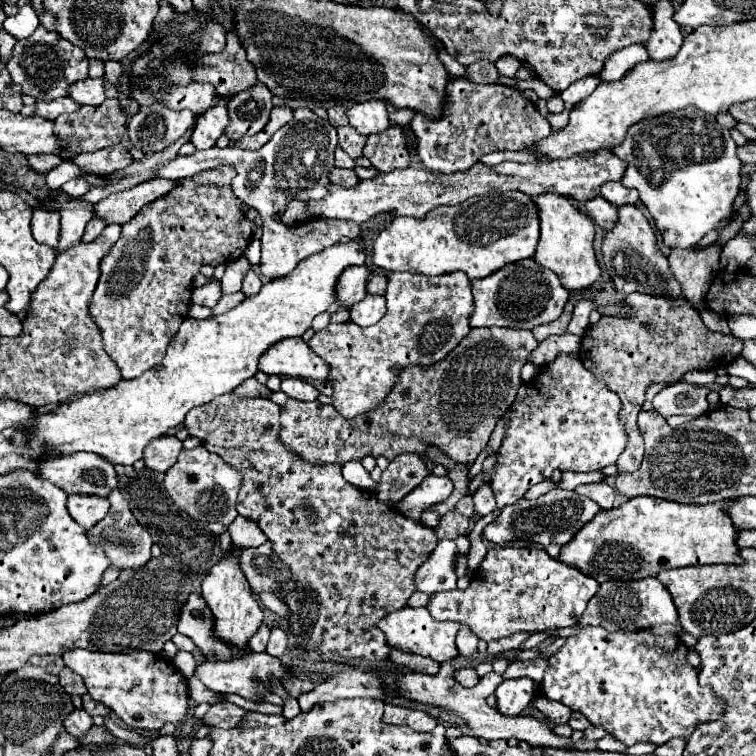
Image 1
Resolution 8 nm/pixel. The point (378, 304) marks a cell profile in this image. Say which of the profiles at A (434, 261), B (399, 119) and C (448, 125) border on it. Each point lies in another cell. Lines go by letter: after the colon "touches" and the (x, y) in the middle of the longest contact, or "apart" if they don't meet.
A: apart
B: apart
C: apart

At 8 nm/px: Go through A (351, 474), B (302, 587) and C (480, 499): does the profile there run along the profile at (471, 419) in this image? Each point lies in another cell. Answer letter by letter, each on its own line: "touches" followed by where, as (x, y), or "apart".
A: touches (351, 460)
B: touches (296, 453)
C: apart

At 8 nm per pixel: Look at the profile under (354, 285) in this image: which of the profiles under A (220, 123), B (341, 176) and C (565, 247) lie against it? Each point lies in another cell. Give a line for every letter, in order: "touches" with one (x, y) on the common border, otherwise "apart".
A: apart
B: apart
C: apart

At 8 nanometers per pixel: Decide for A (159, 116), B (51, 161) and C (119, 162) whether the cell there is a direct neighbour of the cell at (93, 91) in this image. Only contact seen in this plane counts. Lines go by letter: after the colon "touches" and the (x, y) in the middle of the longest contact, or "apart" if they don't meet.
A: apart
B: apart
C: apart

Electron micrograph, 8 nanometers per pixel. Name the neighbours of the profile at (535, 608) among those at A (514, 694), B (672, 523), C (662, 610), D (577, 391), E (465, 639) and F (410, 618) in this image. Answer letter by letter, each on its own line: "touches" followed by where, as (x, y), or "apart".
A: apart
B: touches (578, 569)
C: touches (587, 604)
D: touches (482, 561)
E: touches (471, 630)
F: touches (441, 620)

